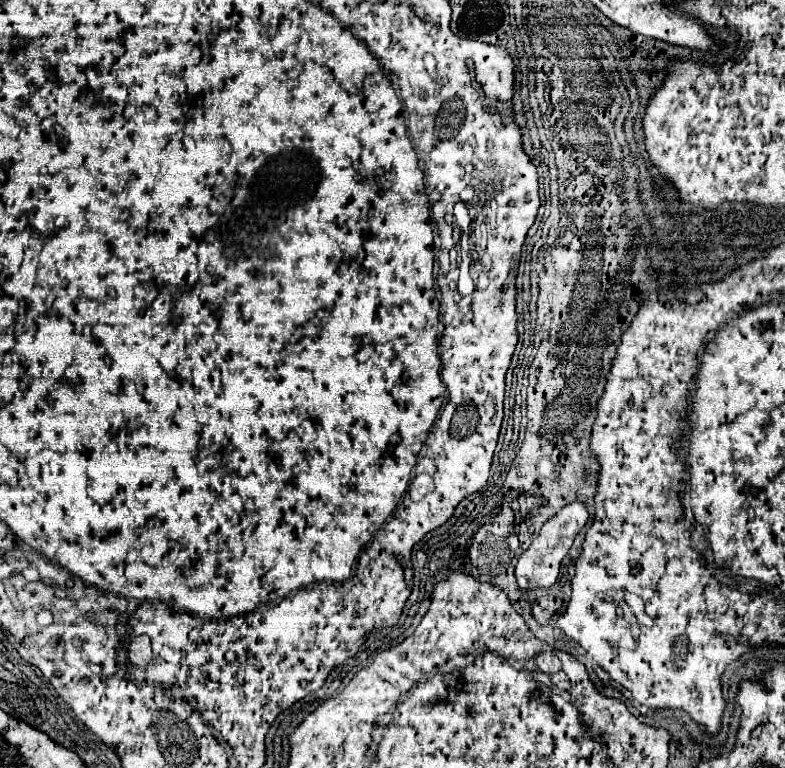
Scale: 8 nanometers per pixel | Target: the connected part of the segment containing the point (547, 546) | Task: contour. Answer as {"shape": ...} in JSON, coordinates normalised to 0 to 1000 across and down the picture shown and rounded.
{"shape":[[[738,651],[722,656],[715,661],[715,667],[710,667],[687,693],[687,701],[679,703],[679,708],[664,721],[659,737],[656,737],[656,753],[659,753],[659,763],[664,768],[684,768],[684,766],[702,766],[710,758],[710,747],[712,747],[712,737],[715,729],[720,727],[720,721],[725,719],[732,698],[740,693],[740,688],[745,685],[745,680],[750,677],[750,667],[748,659]]]}

